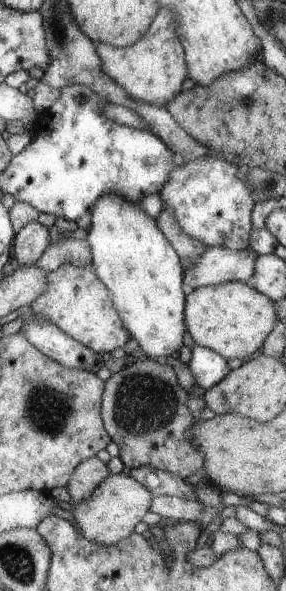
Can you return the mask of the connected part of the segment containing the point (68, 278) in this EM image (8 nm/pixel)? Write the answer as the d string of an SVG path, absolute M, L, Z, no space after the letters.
M66 263L58 270L47 273L47 279L49 287L46 292L30 304L39 317L50 319L68 336L97 354L124 348L131 334L123 325L123 320L112 302L110 290L97 277L92 265L75 267Z

